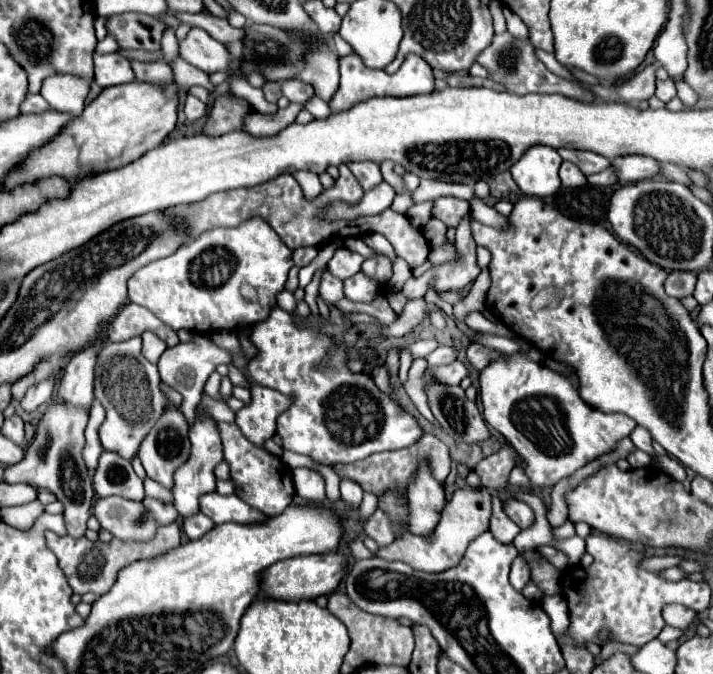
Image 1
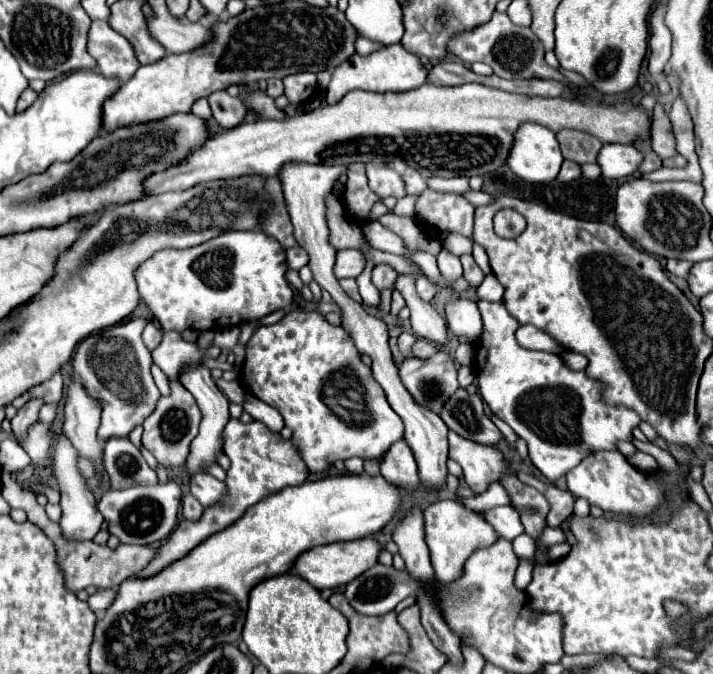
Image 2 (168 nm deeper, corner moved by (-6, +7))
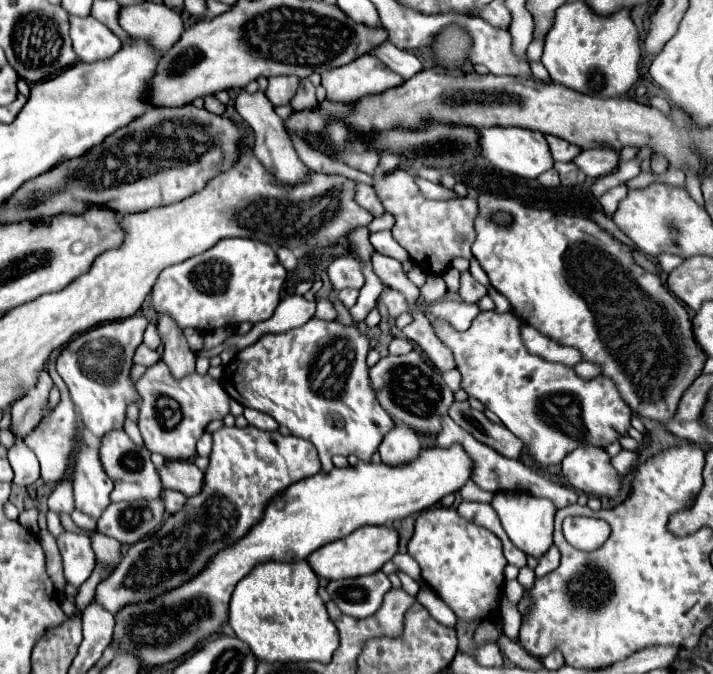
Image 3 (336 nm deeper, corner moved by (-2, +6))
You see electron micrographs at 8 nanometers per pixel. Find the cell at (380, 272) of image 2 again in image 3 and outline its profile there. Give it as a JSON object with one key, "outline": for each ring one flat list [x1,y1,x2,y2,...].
{"outline":[[382,288,380,296,378,296,378,302,384,302,388,306,388,312,390,312,390,318,394,320,398,314,406,312,408,310,408,304,404,300,404,296,400,292,396,292,394,288]]}

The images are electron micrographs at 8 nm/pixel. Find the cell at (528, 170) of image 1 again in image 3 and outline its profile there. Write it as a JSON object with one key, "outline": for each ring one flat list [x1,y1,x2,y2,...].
{"outline":[[492,126,480,130,480,144,482,144,482,156,486,156,494,168,510,172,520,178,538,178,540,174,548,172,554,166,546,136,536,130,528,128,504,128,504,126]]}

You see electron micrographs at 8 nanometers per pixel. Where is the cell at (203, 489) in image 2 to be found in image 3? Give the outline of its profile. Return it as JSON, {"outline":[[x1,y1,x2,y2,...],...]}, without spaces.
{"outline":[[172,460,166,462,160,468,160,480,164,488,178,490,186,496,196,496,202,492,202,482,204,482,204,472,198,470,198,466,190,460]]}

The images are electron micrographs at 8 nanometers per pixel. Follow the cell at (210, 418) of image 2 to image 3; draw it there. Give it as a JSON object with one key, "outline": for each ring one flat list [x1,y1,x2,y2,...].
{"outline":[[158,316,158,332,164,340,164,356,162,360,168,364,172,376,178,380,196,372,196,354,190,350,182,330,168,316]]}

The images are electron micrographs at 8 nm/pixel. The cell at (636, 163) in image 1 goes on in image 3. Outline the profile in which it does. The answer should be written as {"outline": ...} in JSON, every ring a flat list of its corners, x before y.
{"outline":[[592,148,592,150,584,150,578,154,576,162,574,162,586,176,590,178,600,178,606,174,612,174,618,164,620,164,620,152,612,150,612,148]]}

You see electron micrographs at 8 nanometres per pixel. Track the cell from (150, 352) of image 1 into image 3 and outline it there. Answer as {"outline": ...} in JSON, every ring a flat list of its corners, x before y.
{"outline":[[148,324,146,332,144,332,144,344,146,344,148,348,152,348,152,350,158,348,158,344,160,344,160,336,158,336,158,330,156,330,154,324]]}

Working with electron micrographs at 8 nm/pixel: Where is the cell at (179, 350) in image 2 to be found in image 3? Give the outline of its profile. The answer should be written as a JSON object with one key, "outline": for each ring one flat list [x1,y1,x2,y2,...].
{"outline":[[140,346,138,350,136,350,136,354,134,354,134,362,136,364,144,364,144,366,152,366,152,364,158,364,160,362,160,354,156,352,156,350,150,350,148,346]]}

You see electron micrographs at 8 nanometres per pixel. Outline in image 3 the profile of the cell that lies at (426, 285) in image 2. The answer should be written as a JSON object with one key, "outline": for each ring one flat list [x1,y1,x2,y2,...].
{"outline":[[428,274,426,282,424,282,424,286,422,286,420,290,422,290,424,300,426,300,428,304,432,304,432,302,440,300,440,298,446,294,446,290,448,290,448,288,446,288,446,284,444,284,442,276,438,276,438,274]]}

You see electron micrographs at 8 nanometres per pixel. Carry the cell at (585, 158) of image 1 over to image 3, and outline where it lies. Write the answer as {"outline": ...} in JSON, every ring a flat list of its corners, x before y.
{"outline":[[546,136,546,140,548,140,548,144,550,144,552,158,554,158,556,162,572,162,572,160,582,152,582,150,580,150,580,146,570,144,570,142,562,140,562,138]]}

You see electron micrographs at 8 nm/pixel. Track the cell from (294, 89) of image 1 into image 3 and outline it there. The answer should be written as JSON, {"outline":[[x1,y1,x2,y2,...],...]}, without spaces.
{"outline":[[274,76,268,82,270,84,266,90,266,96,274,106,280,106,280,104,290,104,292,96,298,90,300,78,298,76]]}

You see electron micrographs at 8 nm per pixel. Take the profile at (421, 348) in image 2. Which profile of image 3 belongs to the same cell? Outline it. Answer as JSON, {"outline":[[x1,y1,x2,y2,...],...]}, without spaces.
{"outline":[[394,338,390,342,390,354,404,354,404,352,412,352,412,344,406,338]]}

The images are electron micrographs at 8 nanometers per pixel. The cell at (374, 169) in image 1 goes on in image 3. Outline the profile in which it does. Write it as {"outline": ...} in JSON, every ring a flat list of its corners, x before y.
{"outline":[[394,170,384,176,374,176,374,190,388,212,394,214,396,224,392,228,394,238,408,250,412,262,420,264,430,274,440,274,448,268,452,258,472,258,470,246,476,238,474,220,478,216,478,204,474,198,456,200,428,200,418,192,412,174]]}

